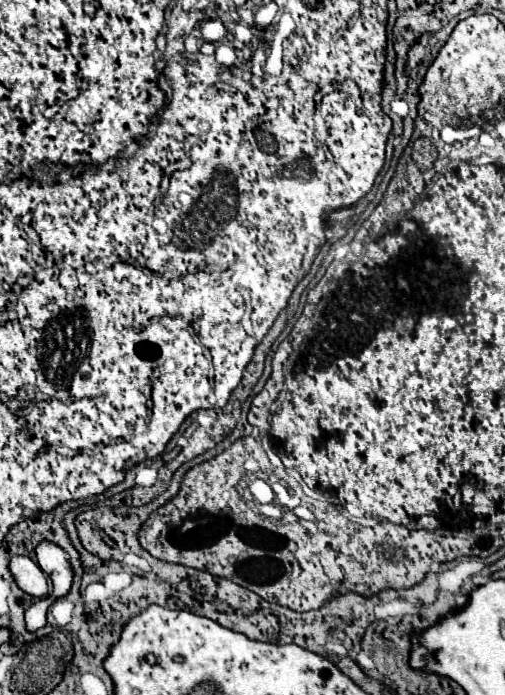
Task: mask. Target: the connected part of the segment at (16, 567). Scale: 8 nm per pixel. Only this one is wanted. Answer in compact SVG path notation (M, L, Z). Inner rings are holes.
M14 555L10 559L10 573L18 587L32 595L32 597L46 597L46 575L40 571L40 567L33 562L30 557L24 555Z

